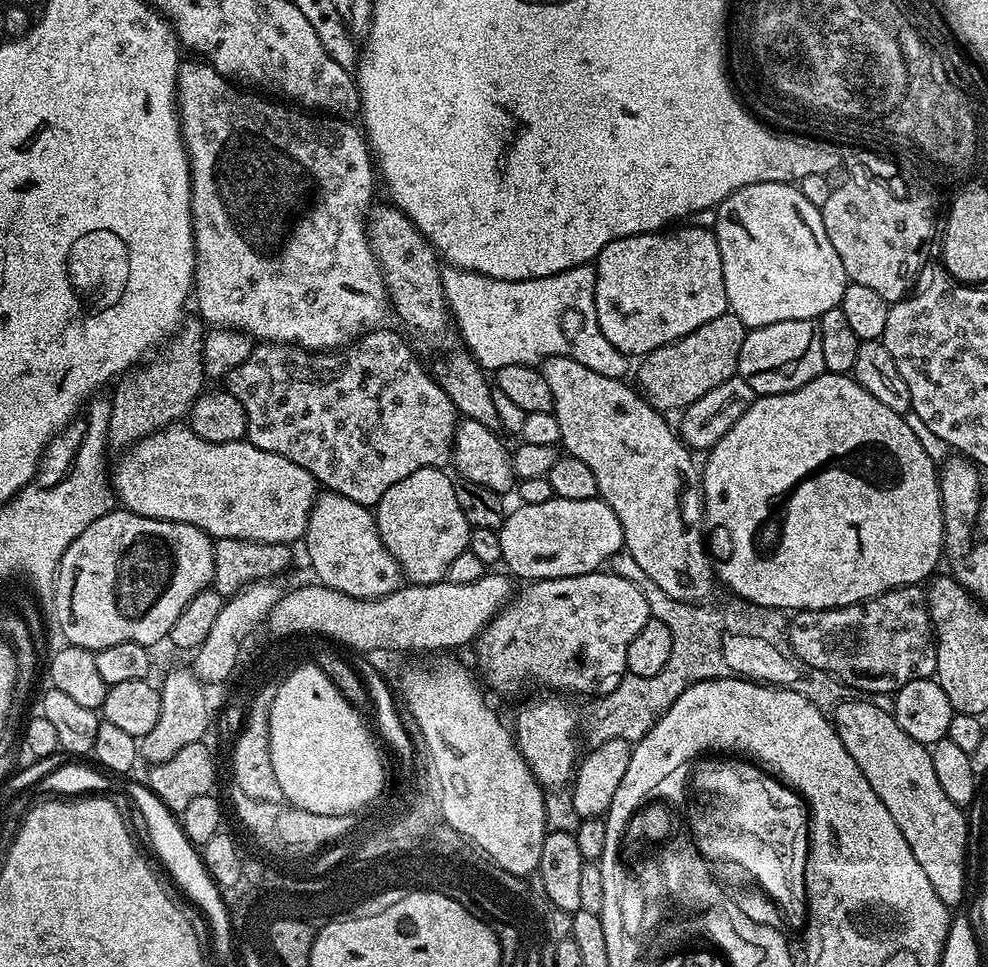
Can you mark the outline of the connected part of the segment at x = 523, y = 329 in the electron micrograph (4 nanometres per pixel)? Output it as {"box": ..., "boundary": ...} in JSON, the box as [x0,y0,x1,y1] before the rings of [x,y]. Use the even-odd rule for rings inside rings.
{"box":[440,263,629,380],"boundary":[[[591,263],[533,280],[499,280],[493,276],[483,276],[480,272],[468,272],[464,268],[451,266],[441,267],[440,273],[448,307],[464,338],[463,347],[471,352],[481,369],[495,370],[515,364],[536,366],[549,356],[565,356],[574,358],[574,362],[582,362],[582,366],[594,370],[594,374],[606,374],[606,378],[619,380],[627,377],[627,372],[629,375],[629,357],[610,346],[610,342],[606,342],[606,334],[602,334],[598,326],[596,269]]]}

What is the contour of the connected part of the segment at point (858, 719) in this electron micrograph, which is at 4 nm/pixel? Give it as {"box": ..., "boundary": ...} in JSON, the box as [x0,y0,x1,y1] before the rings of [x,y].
{"box":[834,698,968,910],"boundary":[[[845,698],[834,709],[838,738],[842,738],[850,758],[858,762],[858,770],[866,774],[866,782],[874,786],[874,794],[882,798],[882,806],[890,810],[890,818],[898,822],[898,830],[910,842],[910,850],[914,850],[914,858],[918,858],[934,894],[949,910],[959,909],[964,900],[964,863],[968,860],[965,809],[943,793],[934,774],[931,751],[902,730],[887,707],[879,708],[868,698],[856,699],[860,700]]]}

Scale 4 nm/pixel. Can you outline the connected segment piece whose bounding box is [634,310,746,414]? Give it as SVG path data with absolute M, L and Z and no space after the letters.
M729 310L718 318L710 318L710 322L698 326L698 330L649 352L634 368L639 391L661 414L690 407L702 398L702 394L714 390L714 386L722 386L722 382L737 375L738 354L742 354L745 331L743 322Z

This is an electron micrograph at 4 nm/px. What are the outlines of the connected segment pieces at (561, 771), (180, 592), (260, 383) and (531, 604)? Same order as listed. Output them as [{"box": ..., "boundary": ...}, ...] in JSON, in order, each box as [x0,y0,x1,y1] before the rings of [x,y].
[{"box":[514,694,578,790],"boundary":[[[552,694],[549,700],[532,700],[529,704],[524,704],[516,712],[516,728],[514,724],[514,735],[516,744],[520,748],[520,753],[526,758],[534,778],[541,788],[551,790],[560,788],[573,779],[578,767],[578,752],[576,756],[576,712],[567,704],[565,697],[560,694]]]},{"box":[51,510,214,650],"boundary":[[[113,510],[107,512],[102,518],[90,522],[78,538],[70,542],[69,548],[62,554],[61,562],[56,570],[55,592],[52,595],[51,607],[56,607],[56,620],[60,623],[60,632],[65,636],[68,644],[79,648],[99,650],[106,646],[118,646],[118,642],[134,642],[145,646],[153,646],[160,639],[164,640],[169,635],[178,616],[186,610],[186,606],[199,592],[207,589],[213,583],[214,578],[214,540],[198,526],[186,522],[174,522],[173,520],[159,520],[158,518],[146,518],[127,510]]]},{"box":[226,326,458,506],"boundary":[[[381,326],[375,330],[369,330],[355,341],[347,350],[325,350],[323,352],[309,352],[298,348],[294,344],[269,344],[260,342],[253,347],[249,357],[241,365],[237,366],[227,377],[226,384],[233,396],[242,402],[246,410],[246,422],[248,423],[249,444],[258,446],[262,450],[270,450],[270,454],[282,454],[282,458],[290,458],[302,470],[306,470],[317,480],[327,491],[337,492],[350,502],[358,502],[365,506],[374,506],[394,486],[394,482],[402,482],[406,474],[414,474],[414,470],[423,468],[438,468],[447,465],[452,459],[452,436],[456,432],[458,413],[450,402],[450,398],[435,379],[424,370],[423,366],[416,361],[416,356],[400,341],[396,332],[387,332],[387,327]]]},{"box":[474,570,650,694],"boundary":[[[597,570],[595,572],[590,572],[586,574],[578,574],[576,577],[564,577],[564,578],[550,578],[549,580],[534,580],[523,585],[524,589],[517,591],[515,595],[513,595],[512,599],[505,604],[504,608],[498,615],[494,617],[486,625],[486,627],[480,631],[480,635],[476,637],[474,641],[474,649],[476,648],[476,660],[480,663],[480,668],[484,671],[484,680],[483,683],[493,688],[496,692],[508,692],[511,690],[515,684],[520,684],[523,680],[537,680],[540,684],[545,684],[546,687],[552,688],[548,690],[555,690],[560,694],[569,694],[568,692],[596,692],[595,694],[607,694],[616,689],[618,686],[618,682],[620,679],[626,675],[628,667],[626,666],[626,650],[630,646],[630,642],[634,642],[634,634],[638,634],[638,630],[642,630],[642,626],[646,626],[646,622],[650,619],[650,613],[648,610],[648,603],[646,602],[646,598],[642,594],[642,590],[638,590],[638,586],[634,586],[634,582],[626,582],[626,578],[622,578],[621,576],[613,576],[611,571],[608,570]]]}]

